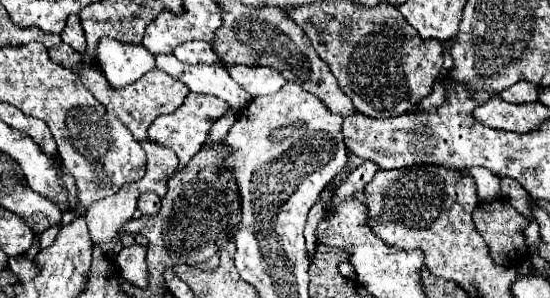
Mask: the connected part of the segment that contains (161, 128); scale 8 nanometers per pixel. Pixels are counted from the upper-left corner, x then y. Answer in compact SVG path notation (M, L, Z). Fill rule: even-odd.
M189 93L187 99L183 101L183 105L171 113L171 115L161 115L159 119L155 119L149 127L149 139L155 139L155 143L165 145L169 149L175 151L175 155L181 161L181 167L185 167L191 157L201 149L211 125L229 111L229 105L223 103L221 99L215 99L213 95L201 95L201 93Z

